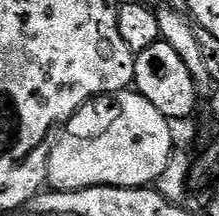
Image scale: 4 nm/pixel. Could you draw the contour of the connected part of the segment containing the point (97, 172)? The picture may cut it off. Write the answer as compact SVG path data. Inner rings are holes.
M127 89L100 95L84 104L81 114L82 124L75 129L74 135L62 133L53 140L45 178L53 190L88 189L92 185L149 187L157 182L169 166L170 156L176 150L174 135L170 132L171 120L166 119L164 113L160 113L160 109L156 109L156 105L138 94L137 90Z

